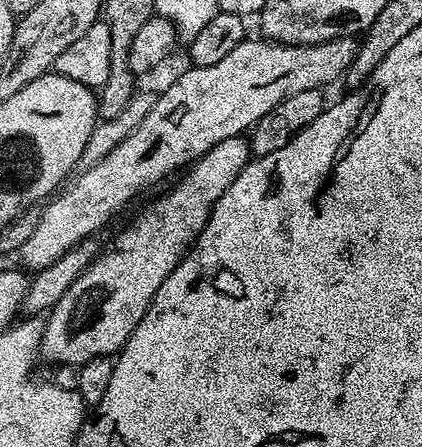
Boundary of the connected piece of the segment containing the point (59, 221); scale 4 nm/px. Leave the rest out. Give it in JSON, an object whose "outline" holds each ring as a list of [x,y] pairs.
{"outline":[[[351,37],[304,47],[259,39],[244,39],[241,45],[237,45],[237,49],[231,50],[224,59],[217,61],[217,65],[192,66],[191,71],[185,72],[180,79],[173,80],[164,89],[163,95],[161,91],[153,109],[149,109],[149,117],[145,117],[145,121],[141,121],[141,125],[137,125],[137,129],[133,129],[133,133],[129,133],[129,137],[125,137],[125,141],[121,141],[117,149],[113,149],[105,158],[97,161],[97,165],[79,173],[83,175],[76,174],[75,184],[72,187],[64,186],[39,211],[37,229],[33,229],[29,241],[25,241],[25,245],[18,249],[17,258],[21,261],[19,263],[32,272],[53,265],[66,251],[76,247],[84,239],[92,238],[96,234],[94,231],[101,230],[142,187],[151,187],[154,183],[161,182],[166,175],[174,176],[180,169],[186,168],[209,149],[213,149],[213,145],[234,135],[250,132],[255,123],[261,121],[265,113],[269,113],[269,109],[273,109],[288,95],[314,87],[326,88],[326,83],[333,82],[338,75],[340,78],[349,69],[357,48],[356,40]]]}

